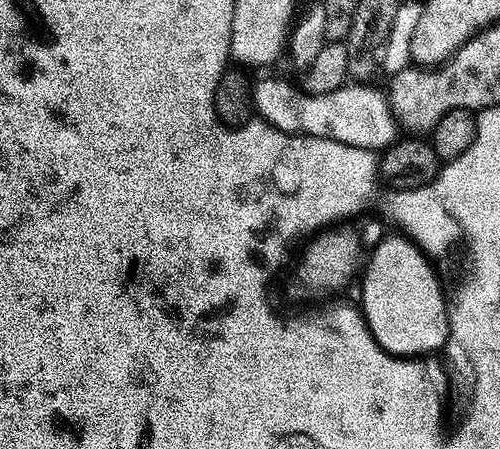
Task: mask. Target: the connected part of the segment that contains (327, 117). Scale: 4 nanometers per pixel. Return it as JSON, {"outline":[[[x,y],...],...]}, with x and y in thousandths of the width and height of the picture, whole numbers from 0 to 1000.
{"outline":[[[530,171],[522,183],[508,187],[502,198],[502,234],[524,272],[548,278],[568,296],[600,296],[614,305],[638,310],[670,310],[670,318],[694,318],[702,327],[768,336],[796,312],[798,283],[786,267],[786,252],[778,245],[778,232],[768,205],[744,198],[738,185],[694,185],[670,203],[654,203],[654,212],[622,212],[608,198],[586,189],[578,180],[560,180],[554,171]]]}

